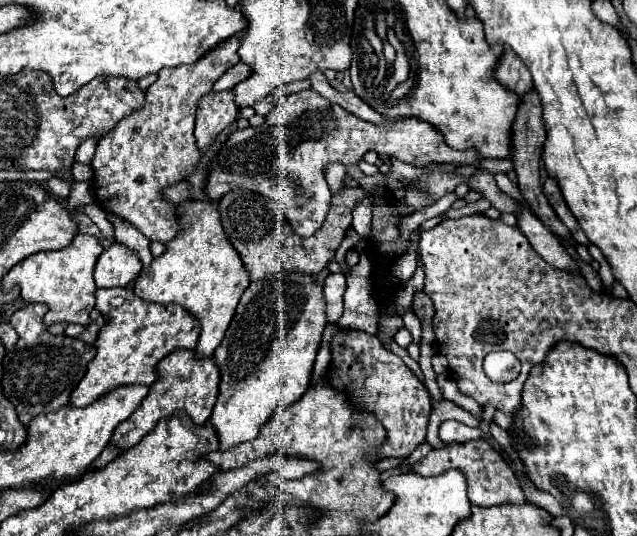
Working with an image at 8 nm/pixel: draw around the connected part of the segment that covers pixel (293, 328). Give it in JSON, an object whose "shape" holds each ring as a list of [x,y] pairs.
{"shape":[[[280,272],[252,282],[236,308],[222,344],[214,352],[220,368],[220,394],[210,424],[220,436],[220,448],[254,440],[280,404],[294,404],[310,386],[316,352],[326,328],[322,286],[304,272]]]}

